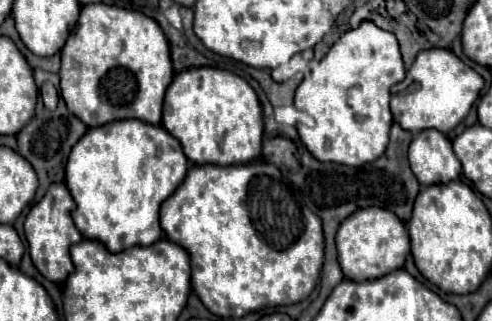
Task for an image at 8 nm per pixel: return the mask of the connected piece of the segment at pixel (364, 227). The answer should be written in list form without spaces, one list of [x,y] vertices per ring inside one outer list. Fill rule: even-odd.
[[[365,207],[351,213],[337,229],[337,257],[345,279],[367,281],[383,277],[393,269],[403,267],[409,255],[409,235],[405,223],[389,209]]]

